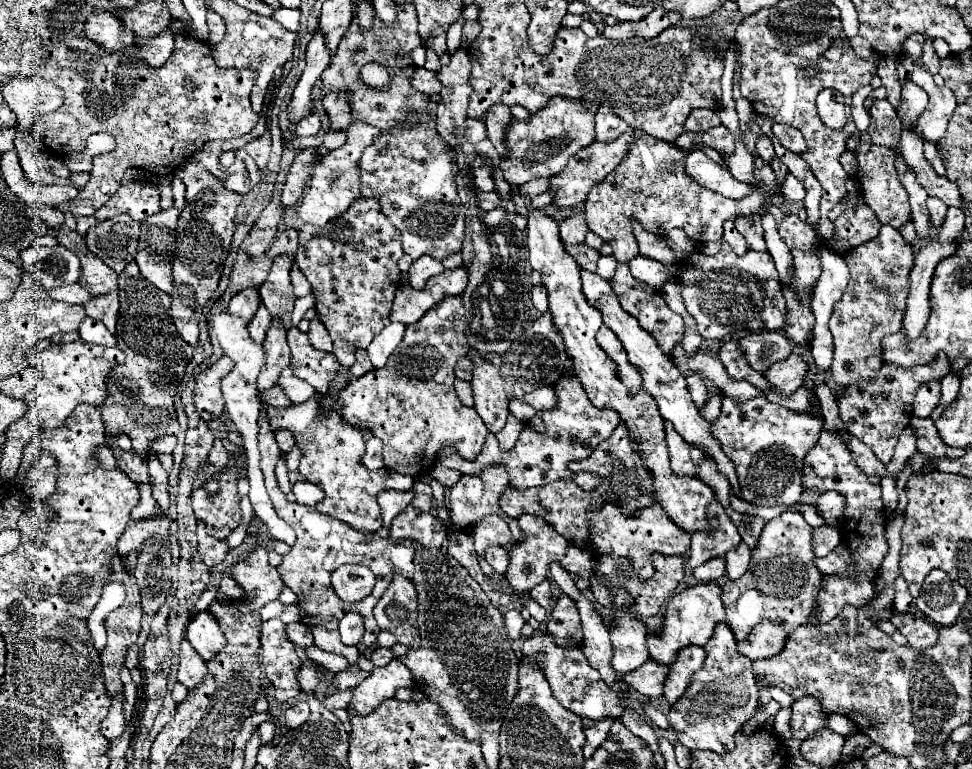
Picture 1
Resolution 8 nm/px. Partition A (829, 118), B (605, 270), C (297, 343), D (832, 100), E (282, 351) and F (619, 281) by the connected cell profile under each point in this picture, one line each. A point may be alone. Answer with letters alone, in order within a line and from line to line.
A D
B
C
E
F

